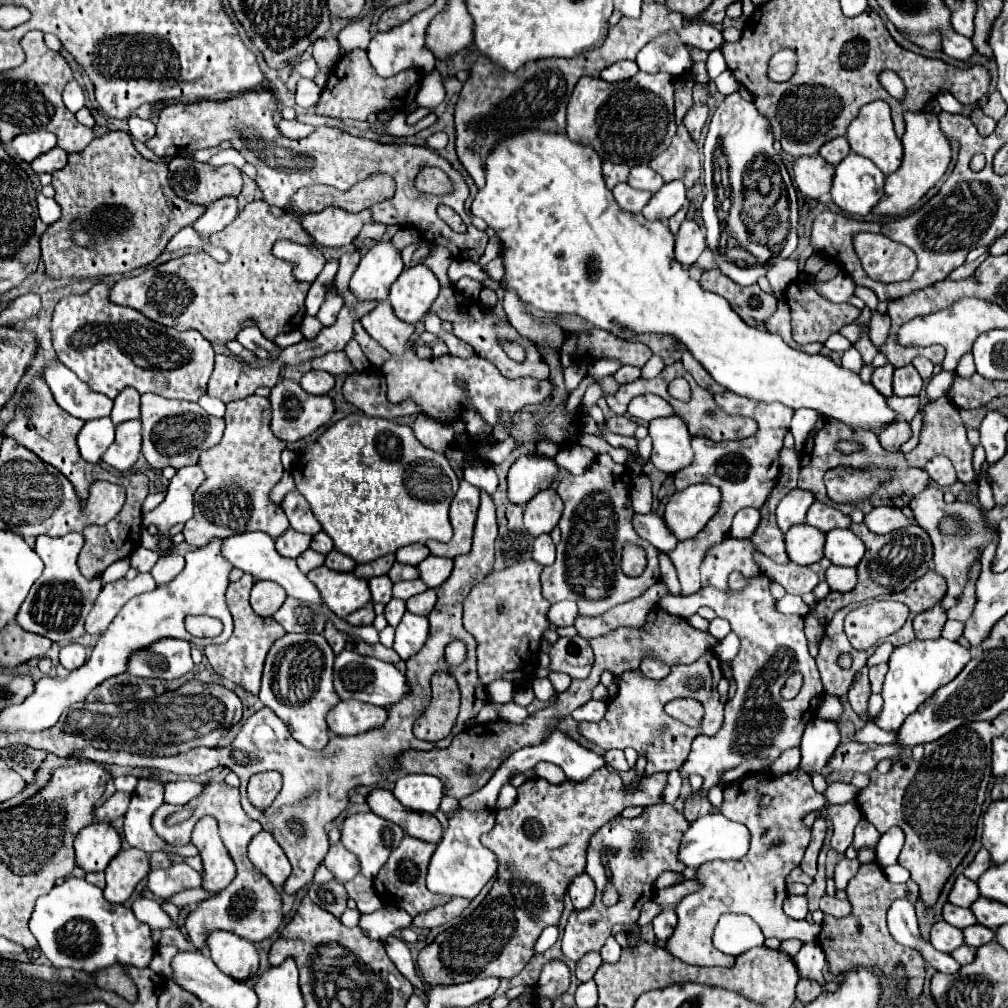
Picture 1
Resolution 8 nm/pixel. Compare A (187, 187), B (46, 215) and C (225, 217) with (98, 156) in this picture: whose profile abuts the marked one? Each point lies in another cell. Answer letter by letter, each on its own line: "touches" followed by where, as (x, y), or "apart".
A: touches (174, 191)
B: touches (61, 211)
C: touches (200, 216)

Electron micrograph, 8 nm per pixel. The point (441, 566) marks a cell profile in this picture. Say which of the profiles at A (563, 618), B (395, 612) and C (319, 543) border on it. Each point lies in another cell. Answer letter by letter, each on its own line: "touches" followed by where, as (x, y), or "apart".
A: apart
B: apart
C: apart

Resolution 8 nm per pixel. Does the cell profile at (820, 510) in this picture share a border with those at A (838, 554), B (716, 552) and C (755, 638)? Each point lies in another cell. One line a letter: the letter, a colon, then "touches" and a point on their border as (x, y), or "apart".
A: touches (838, 528)
B: apart
C: apart

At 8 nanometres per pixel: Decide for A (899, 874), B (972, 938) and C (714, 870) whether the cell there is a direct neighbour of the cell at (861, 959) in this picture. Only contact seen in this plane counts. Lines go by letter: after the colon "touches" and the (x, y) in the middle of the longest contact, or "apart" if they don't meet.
A: touches (891, 881)
B: apart
C: touches (818, 932)

